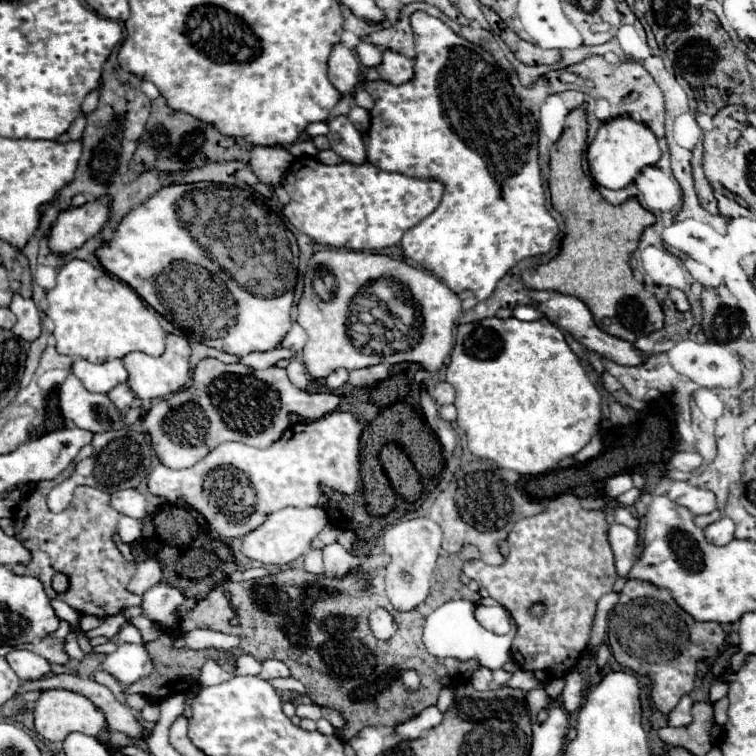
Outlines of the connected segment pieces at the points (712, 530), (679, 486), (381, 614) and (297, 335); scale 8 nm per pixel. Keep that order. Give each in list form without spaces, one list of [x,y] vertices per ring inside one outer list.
[[[722,517],[718,519],[716,523],[708,525],[704,529],[704,535],[710,543],[716,543],[716,545],[724,545],[728,543],[732,537],[734,537],[734,521],[730,517]]]
[[[672,481],[668,487],[668,497],[688,507],[694,515],[704,515],[716,509],[716,495],[710,489],[694,487],[688,481]]]
[[[384,607],[374,609],[374,611],[370,613],[370,617],[368,617],[368,623],[370,623],[372,635],[374,635],[376,639],[380,639],[380,641],[388,641],[388,639],[396,633],[396,629],[398,629],[394,617],[392,617]]]
[[[294,323],[290,333],[284,337],[282,347],[288,347],[290,351],[300,351],[304,347],[304,343],[306,343],[306,333],[298,323]]]

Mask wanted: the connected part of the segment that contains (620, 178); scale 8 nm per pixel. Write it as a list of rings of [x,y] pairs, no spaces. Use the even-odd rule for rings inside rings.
[[[620,115],[604,121],[598,127],[594,141],[588,145],[586,159],[590,175],[598,185],[608,189],[622,189],[634,181],[638,171],[642,171],[646,165],[654,165],[660,159],[658,139],[648,125],[638,123],[628,115]]]

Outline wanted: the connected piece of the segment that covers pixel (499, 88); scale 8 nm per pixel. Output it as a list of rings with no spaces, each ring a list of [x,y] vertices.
[[[414,11],[410,25],[416,43],[414,79],[400,87],[382,79],[364,83],[364,89],[374,99],[372,123],[364,133],[368,161],[382,171],[440,179],[444,183],[444,197],[436,211],[404,233],[404,255],[442,279],[454,293],[468,289],[478,301],[484,301],[492,295],[498,279],[520,259],[548,253],[558,233],[558,223],[544,207],[538,169],[538,121],[522,109],[512,93],[508,73],[496,65],[486,49],[456,35],[446,23],[424,11]]]

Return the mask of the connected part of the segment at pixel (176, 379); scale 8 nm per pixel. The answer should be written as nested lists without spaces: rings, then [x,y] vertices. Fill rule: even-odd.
[[[168,335],[166,337],[166,351],[160,357],[150,357],[144,353],[128,353],[122,363],[128,371],[128,385],[134,391],[134,395],[138,399],[158,399],[158,397],[166,397],[172,395],[180,389],[184,389],[190,381],[190,345],[188,339],[184,335]]]

